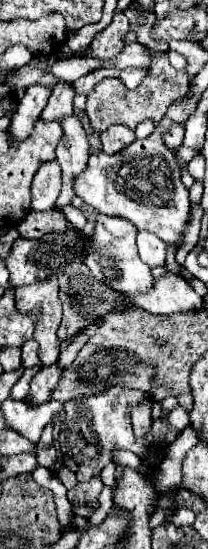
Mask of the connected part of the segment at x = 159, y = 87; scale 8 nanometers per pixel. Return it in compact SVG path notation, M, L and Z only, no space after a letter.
M150 52L150 58L152 62L150 62L148 76L134 92L130 92L120 82L120 78L104 78L102 82L98 82L98 86L94 86L94 90L88 94L86 100L86 116L94 132L100 134L114 124L122 124L134 130L140 122L150 118L154 120L154 124L158 124L164 118L170 102L176 102L178 98L182 98L182 94L190 90L188 74L184 70L174 70L166 58L166 52Z

